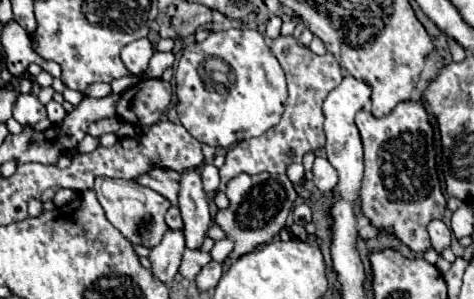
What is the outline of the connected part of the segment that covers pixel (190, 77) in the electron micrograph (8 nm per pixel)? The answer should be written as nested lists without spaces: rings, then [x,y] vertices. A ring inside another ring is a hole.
[[[231,28],[211,32],[203,42],[183,50],[175,68],[175,94],[179,120],[189,134],[213,148],[229,148],[235,142],[261,136],[281,120],[287,84],[265,38],[251,28]]]

